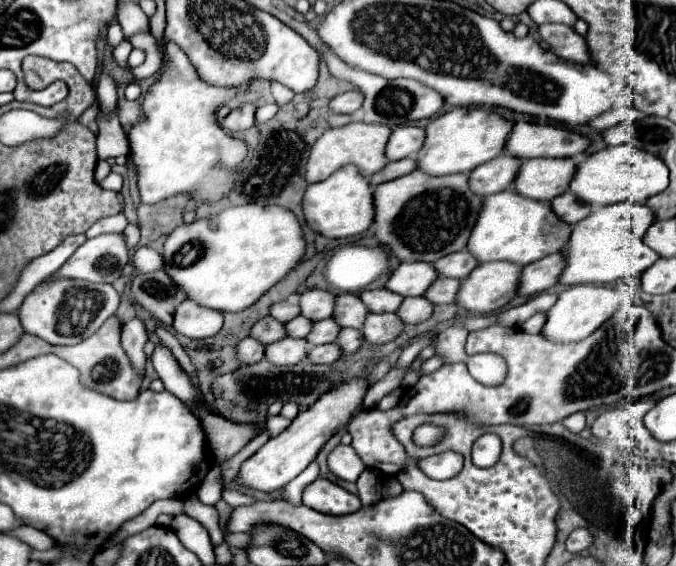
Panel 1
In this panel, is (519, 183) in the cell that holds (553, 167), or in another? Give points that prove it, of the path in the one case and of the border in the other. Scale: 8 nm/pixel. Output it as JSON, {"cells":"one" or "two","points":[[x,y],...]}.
{"cells":"one","points":[[550,172]]}

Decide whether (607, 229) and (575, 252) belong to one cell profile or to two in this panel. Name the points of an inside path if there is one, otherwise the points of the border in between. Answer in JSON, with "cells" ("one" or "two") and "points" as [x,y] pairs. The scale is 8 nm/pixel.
{"cells":"one","points":[[593,245]]}

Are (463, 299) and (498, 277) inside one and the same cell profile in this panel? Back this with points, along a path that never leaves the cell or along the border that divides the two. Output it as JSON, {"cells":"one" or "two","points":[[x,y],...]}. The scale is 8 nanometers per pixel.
{"cells":"one","points":[[483,296]]}

